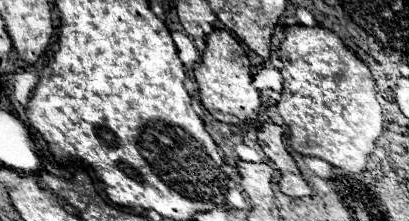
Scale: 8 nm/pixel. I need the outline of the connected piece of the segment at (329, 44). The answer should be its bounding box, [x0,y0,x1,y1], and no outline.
[278,26,384,172]

